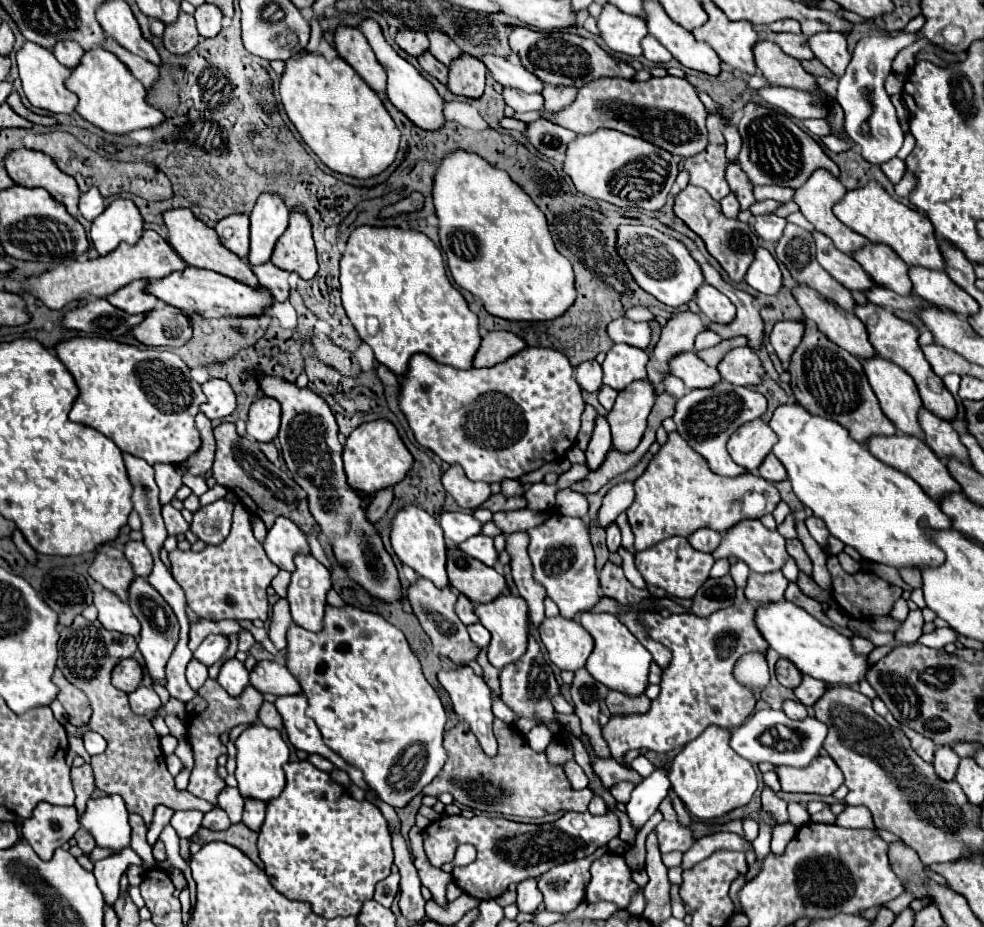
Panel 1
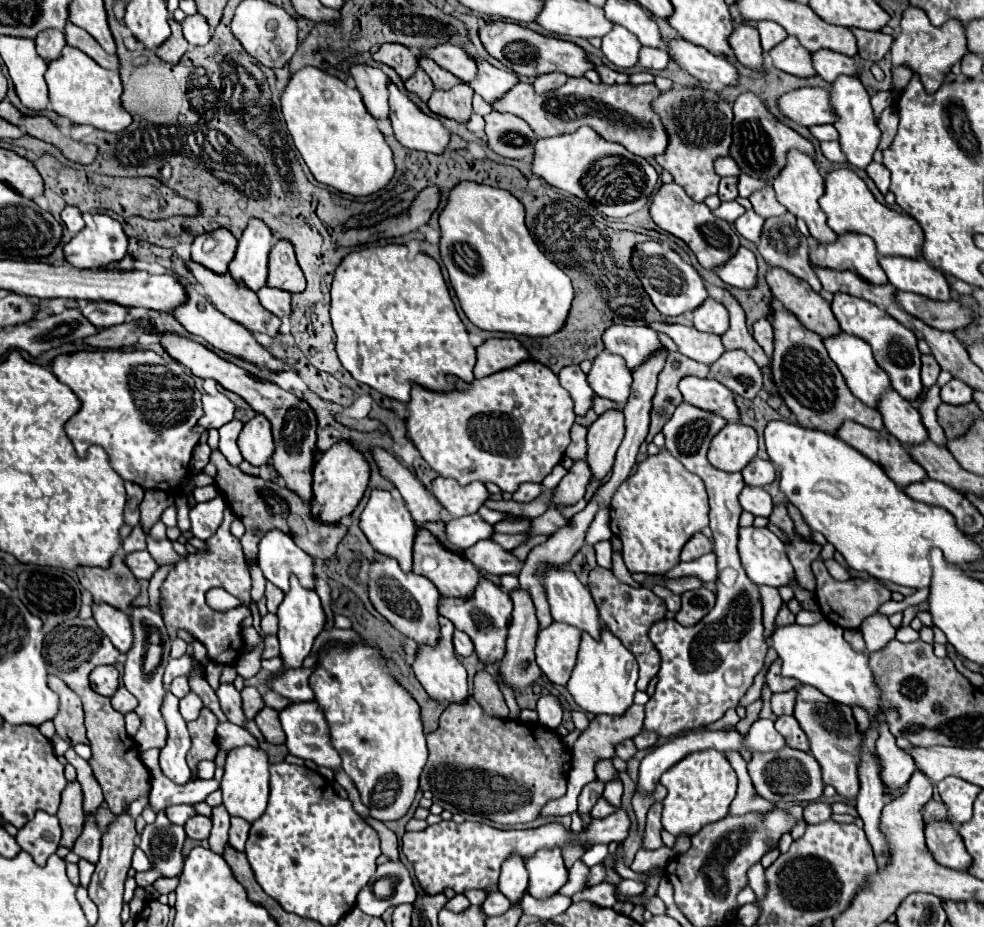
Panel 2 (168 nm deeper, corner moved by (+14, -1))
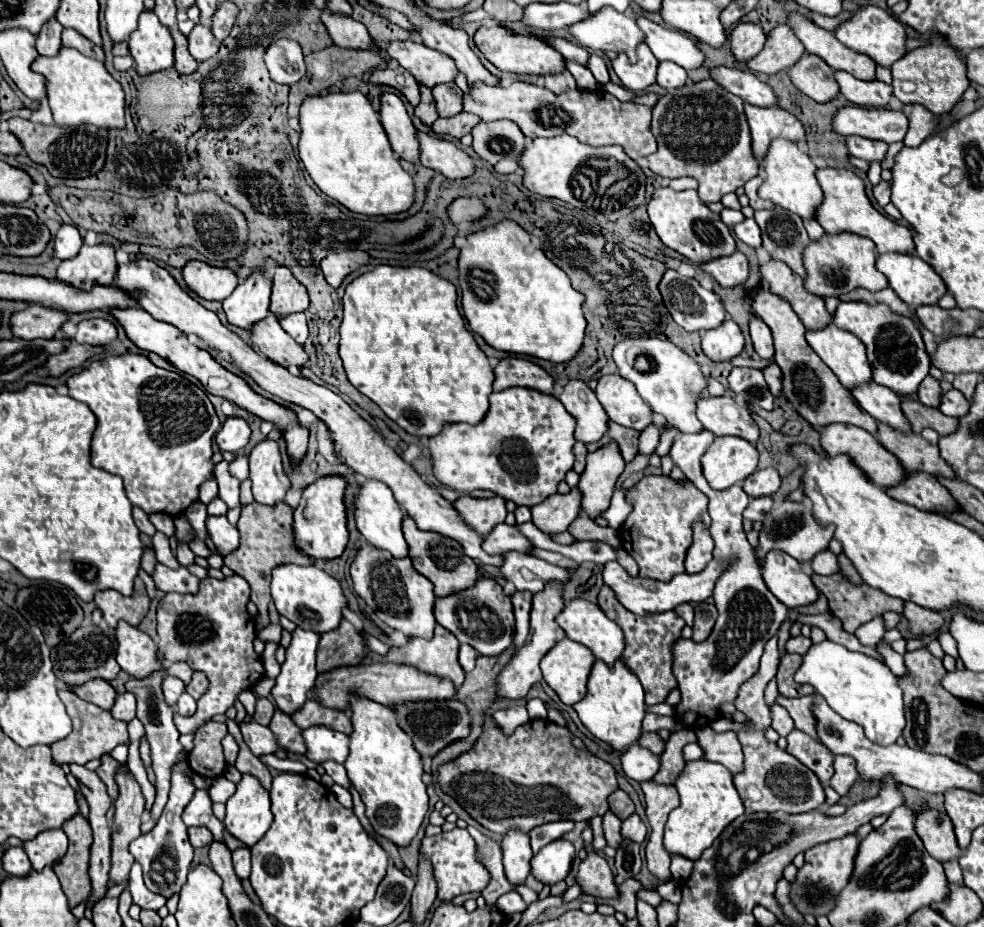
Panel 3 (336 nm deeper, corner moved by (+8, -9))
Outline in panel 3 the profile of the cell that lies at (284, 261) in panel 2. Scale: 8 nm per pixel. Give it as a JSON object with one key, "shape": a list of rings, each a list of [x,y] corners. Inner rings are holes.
{"shape":[[[278,266],[272,282],[272,298],[270,298],[270,312],[280,320],[294,312],[304,312],[308,308],[306,290],[294,280],[292,272],[286,266]]]}

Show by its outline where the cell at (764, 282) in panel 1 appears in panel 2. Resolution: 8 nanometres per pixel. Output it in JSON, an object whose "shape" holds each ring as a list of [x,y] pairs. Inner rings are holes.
{"shape":[[[740,248],[732,260],[716,270],[716,274],[724,280],[724,284],[734,288],[754,288],[758,284],[758,266],[756,256],[748,248]]]}

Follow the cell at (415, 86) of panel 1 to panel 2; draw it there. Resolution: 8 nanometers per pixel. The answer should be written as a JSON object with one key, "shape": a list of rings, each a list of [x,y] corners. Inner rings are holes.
{"shape":[[[388,80],[388,104],[390,122],[396,140],[410,150],[424,150],[432,154],[442,154],[450,132],[442,126],[436,116],[424,114],[400,88]]]}

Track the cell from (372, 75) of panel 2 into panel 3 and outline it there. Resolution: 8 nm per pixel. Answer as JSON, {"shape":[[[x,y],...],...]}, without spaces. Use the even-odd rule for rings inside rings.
{"shape":[[[384,94],[382,96],[380,120],[382,120],[382,126],[388,134],[394,154],[402,160],[416,164],[420,160],[418,132],[416,132],[398,94]]]}

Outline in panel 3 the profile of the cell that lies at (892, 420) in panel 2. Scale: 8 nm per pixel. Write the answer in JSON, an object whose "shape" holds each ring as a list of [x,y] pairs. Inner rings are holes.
{"shape":[[[870,380],[856,384],[850,394],[872,418],[890,424],[892,428],[900,428],[902,432],[910,432],[910,424],[906,424],[906,416],[902,416],[902,410],[898,408],[898,396],[890,388]]]}

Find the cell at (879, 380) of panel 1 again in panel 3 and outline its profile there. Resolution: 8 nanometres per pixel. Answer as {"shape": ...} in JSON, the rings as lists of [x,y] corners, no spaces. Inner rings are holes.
{"shape":[[[830,322],[820,330],[808,330],[806,340],[846,388],[872,380],[866,348],[854,334]]]}

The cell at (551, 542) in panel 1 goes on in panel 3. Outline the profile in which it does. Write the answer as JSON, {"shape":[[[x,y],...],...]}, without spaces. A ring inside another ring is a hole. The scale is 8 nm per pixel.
{"shape":[[[578,598],[578,600],[572,600],[572,602],[568,602],[568,604],[564,606],[564,610],[560,612],[560,616],[558,616],[556,620],[558,620],[560,628],[566,632],[566,636],[568,636],[570,640],[580,642],[580,644],[584,644],[586,648],[590,648],[592,654],[594,654],[598,660],[606,662],[610,668],[614,666],[616,660],[622,658],[622,652],[624,652],[624,646],[626,646],[626,642],[624,642],[624,632],[620,630],[618,624],[614,624],[610,618],[606,618],[606,614],[598,608],[598,604],[592,604],[592,602],[588,602],[588,600],[580,600],[580,598]]]}

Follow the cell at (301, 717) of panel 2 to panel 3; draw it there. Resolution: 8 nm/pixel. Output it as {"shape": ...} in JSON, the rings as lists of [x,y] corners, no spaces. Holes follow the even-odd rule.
{"shape":[[[306,728],[302,732],[306,746],[308,746],[308,758],[316,764],[324,762],[324,760],[334,760],[338,764],[344,764],[350,748],[348,748],[348,736],[338,734],[330,728]]]}

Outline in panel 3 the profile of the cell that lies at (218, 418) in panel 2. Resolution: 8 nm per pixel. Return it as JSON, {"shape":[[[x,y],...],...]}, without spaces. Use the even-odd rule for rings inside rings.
{"shape":[[[228,418],[216,434],[216,444],[222,452],[240,452],[250,440],[250,426],[242,418]]]}

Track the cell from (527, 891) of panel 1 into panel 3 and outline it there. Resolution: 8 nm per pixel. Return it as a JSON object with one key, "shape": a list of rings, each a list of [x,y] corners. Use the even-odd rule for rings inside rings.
{"shape":[[[510,828],[502,838],[502,852],[504,852],[504,870],[510,884],[512,886],[524,884],[526,876],[530,874],[530,858],[532,858],[528,834],[518,828]]]}

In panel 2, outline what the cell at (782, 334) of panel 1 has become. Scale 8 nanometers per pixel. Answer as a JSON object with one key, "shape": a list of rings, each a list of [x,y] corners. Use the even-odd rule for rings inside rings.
{"shape":[[[758,320],[756,324],[754,324],[754,338],[756,338],[756,342],[764,348],[764,352],[766,352],[766,356],[772,356],[772,352],[774,352],[774,328],[772,328],[772,324],[770,324],[770,320]]]}

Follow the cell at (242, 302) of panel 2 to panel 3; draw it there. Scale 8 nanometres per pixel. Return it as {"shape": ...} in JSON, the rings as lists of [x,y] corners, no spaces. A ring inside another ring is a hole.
{"shape":[[[268,316],[254,326],[252,342],[262,356],[284,368],[308,366],[308,354],[304,352],[304,348],[296,344],[296,340],[290,340],[286,332],[282,332],[282,326],[278,324],[278,320],[274,320],[274,316]]]}

